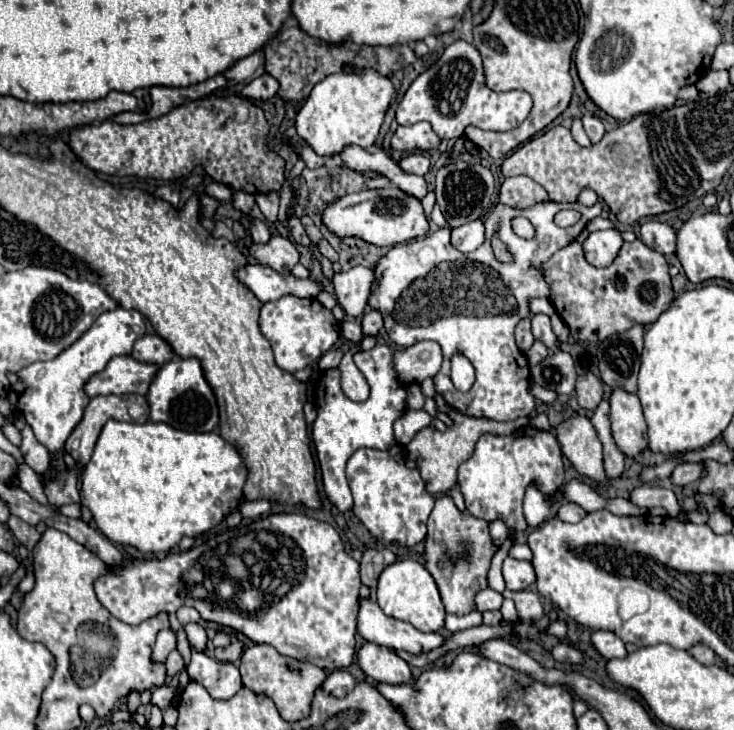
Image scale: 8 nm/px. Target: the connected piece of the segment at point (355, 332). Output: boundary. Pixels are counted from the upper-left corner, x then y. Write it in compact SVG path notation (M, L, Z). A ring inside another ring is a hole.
M344 320L342 322L342 336L354 344L358 344L362 340L362 330L360 324L356 320Z

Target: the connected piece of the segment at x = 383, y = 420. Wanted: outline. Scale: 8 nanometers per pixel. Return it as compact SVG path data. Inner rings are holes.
M374 346L370 352L360 352L360 358L366 358L360 362L368 386L370 386L370 398L366 402L352 402L344 396L340 388L340 372L338 370L326 370L314 392L314 404L318 410L318 416L312 424L312 440L316 448L316 456L322 468L322 480L324 490L334 506L338 510L352 510L352 494L348 488L348 480L344 474L346 460L352 452L362 448L364 444L382 444L382 450L388 450L396 444L392 424L396 418L400 418L406 410L406 386L402 380L398 380L394 362L392 362L392 350L388 346Z

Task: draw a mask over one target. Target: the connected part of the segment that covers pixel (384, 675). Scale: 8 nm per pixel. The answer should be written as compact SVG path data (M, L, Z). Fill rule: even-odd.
M366 642L358 650L358 664L364 670L366 676L370 676L374 682L386 682L386 684L406 684L410 682L410 666L396 656L390 648L370 644Z

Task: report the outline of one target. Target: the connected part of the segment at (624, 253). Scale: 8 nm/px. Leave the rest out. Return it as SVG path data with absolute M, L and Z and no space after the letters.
M638 238L624 242L608 268L590 266L582 254L582 246L572 242L544 264L544 274L552 288L550 302L568 324L570 334L582 342L602 342L612 334L630 330L634 324L650 326L674 300L668 262L660 252L644 246Z

